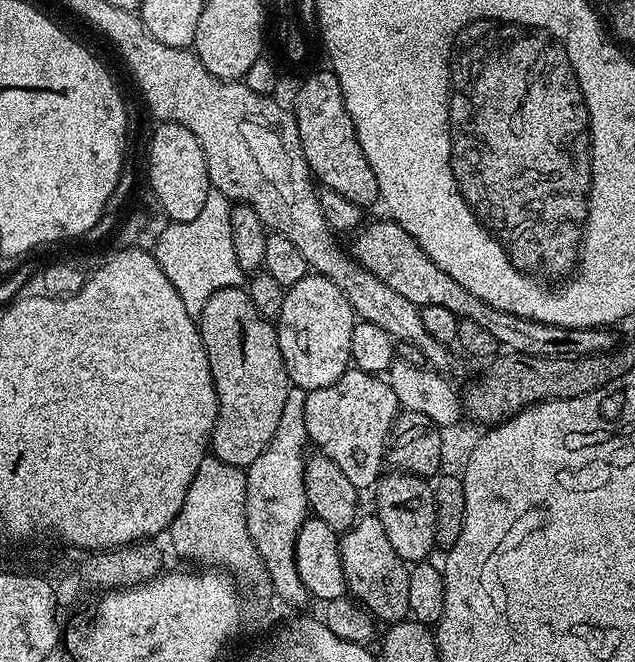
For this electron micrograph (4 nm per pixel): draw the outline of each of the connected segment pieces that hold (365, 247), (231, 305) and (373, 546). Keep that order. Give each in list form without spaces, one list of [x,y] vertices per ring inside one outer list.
[[[383,218],[384,220],[376,220],[365,223],[363,227],[355,233],[356,241],[350,247],[350,255],[356,263],[361,264],[366,270],[370,270],[370,274],[374,274],[374,278],[382,278],[382,282],[386,282],[386,286],[390,286],[390,290],[394,290],[398,294],[402,294],[402,298],[410,298],[410,302],[414,302],[417,306],[446,306],[446,310],[450,310],[450,314],[454,314],[457,320],[469,320],[482,326],[487,332],[496,339],[497,345],[501,349],[507,350],[509,353],[518,356],[533,356],[534,358],[586,358],[594,354],[606,354],[614,352],[618,347],[618,339],[611,327],[606,328],[567,328],[566,326],[554,326],[553,324],[543,324],[542,322],[534,322],[527,320],[516,314],[510,314],[506,310],[498,310],[498,306],[490,306],[486,302],[482,302],[482,298],[470,294],[470,290],[466,290],[466,286],[454,282],[454,278],[450,278],[450,274],[446,274],[446,270],[442,270],[442,266],[438,266],[438,262],[434,262],[424,253],[422,246],[418,246],[418,242],[414,242],[414,238],[410,238],[410,234],[406,234],[406,230],[402,230],[402,226],[398,226],[395,220],[391,218]]]
[[[243,287],[223,288],[210,297],[206,306],[202,306],[198,327],[216,391],[216,425],[212,431],[211,455],[235,468],[248,469],[254,458],[266,450],[270,438],[274,438],[274,430],[278,430],[282,406],[286,406],[286,394],[290,387],[273,321],[262,315],[258,306],[254,306],[250,294]]]
[[[361,515],[351,528],[340,536],[340,561],[348,583],[348,592],[377,621],[395,622],[409,619],[409,565],[397,554],[394,546],[390,546],[390,538],[386,538],[386,530],[379,516]]]

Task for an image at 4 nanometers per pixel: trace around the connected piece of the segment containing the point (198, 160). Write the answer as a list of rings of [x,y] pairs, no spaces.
[[[167,122],[155,125],[152,132],[152,141],[148,144],[148,184],[152,187],[155,203],[168,215],[172,222],[190,222],[206,203],[206,194],[210,191],[208,171],[206,170],[206,158],[202,154],[202,146],[186,126],[178,126]]]

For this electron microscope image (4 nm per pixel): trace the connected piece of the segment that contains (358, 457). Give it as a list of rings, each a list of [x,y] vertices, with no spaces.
[[[355,366],[330,386],[308,393],[306,398],[306,430],[308,439],[317,444],[319,455],[330,458],[358,490],[371,489],[379,481],[384,467],[384,448],[392,434],[392,423],[401,404],[387,379],[375,372],[364,372]]]

